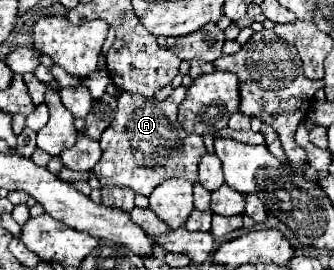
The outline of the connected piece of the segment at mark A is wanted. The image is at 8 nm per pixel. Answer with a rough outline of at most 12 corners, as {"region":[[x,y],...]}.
{"region":[[120,93],[93,173],[149,197],[171,177],[197,183],[205,155],[177,107]]}

